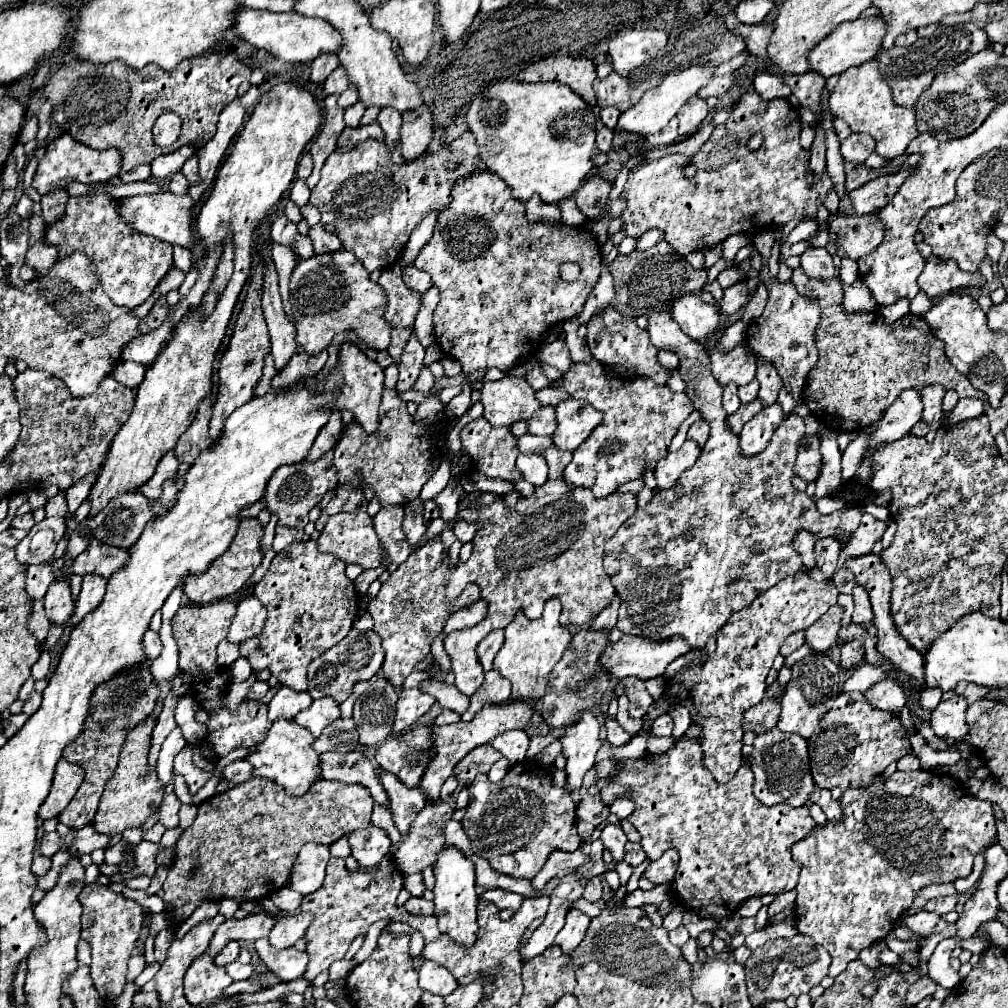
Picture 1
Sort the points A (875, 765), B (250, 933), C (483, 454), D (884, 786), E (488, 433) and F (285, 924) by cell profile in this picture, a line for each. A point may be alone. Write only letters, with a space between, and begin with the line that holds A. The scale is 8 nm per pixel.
A
B
C E
D
F

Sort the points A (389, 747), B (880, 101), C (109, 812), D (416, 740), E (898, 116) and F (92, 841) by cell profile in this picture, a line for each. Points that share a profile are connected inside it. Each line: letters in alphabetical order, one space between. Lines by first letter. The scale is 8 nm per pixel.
A D
B E
C
F

